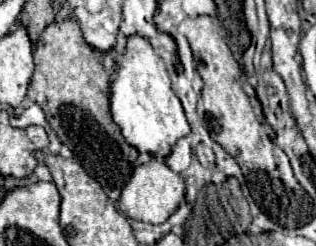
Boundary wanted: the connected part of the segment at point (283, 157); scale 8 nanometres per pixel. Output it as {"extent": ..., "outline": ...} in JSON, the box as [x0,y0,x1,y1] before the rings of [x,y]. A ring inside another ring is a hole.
{"extent":[180,16,298,227],"outline":[[[210,16],[186,18],[180,24],[180,32],[188,38],[198,64],[198,72],[204,80],[202,104],[206,110],[206,124],[208,124],[212,140],[216,140],[240,164],[246,184],[250,188],[250,194],[260,212],[266,214],[280,227],[285,227],[290,192],[298,181],[294,176],[289,158],[262,130],[262,124],[250,106],[248,94],[244,92],[240,84],[242,82],[240,64],[234,60],[228,44],[218,34],[218,28]],[[266,166],[268,166],[268,172],[266,172]]]}

